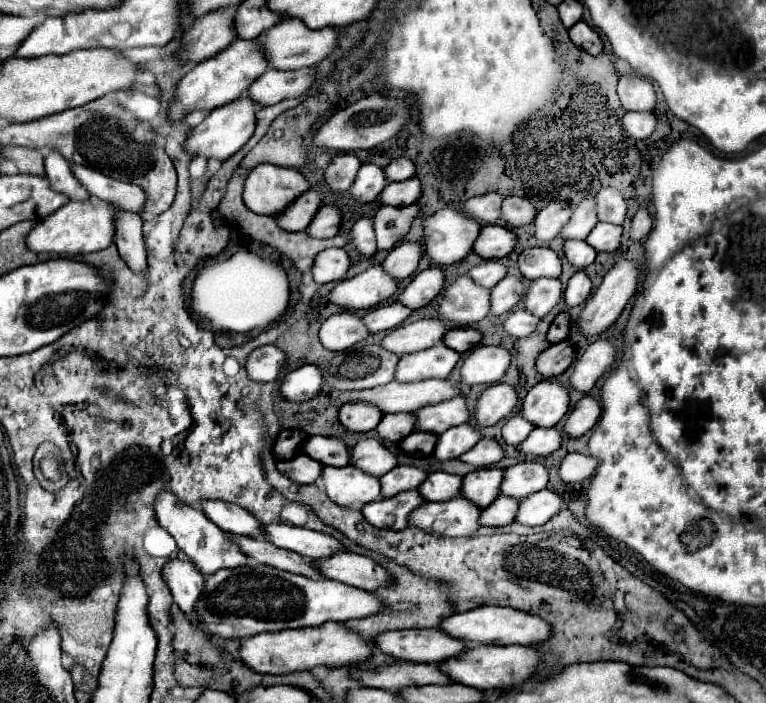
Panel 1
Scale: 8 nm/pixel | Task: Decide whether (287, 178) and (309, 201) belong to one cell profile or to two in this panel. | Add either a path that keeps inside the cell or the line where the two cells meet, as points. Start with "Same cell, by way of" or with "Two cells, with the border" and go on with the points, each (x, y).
Two cells, with the border (275, 217), (278, 214), (282, 214), (294, 200), (297, 200), (304, 192), (311, 189)

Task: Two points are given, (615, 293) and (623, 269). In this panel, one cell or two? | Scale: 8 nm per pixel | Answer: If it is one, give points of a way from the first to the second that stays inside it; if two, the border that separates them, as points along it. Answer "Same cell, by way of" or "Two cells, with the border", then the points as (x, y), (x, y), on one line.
Same cell, by way of (621, 291)

